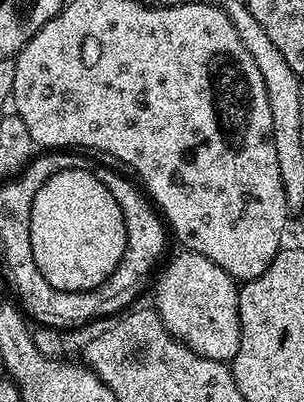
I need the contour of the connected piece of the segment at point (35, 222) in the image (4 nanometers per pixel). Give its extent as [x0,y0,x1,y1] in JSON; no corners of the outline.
[29,168,123,291]

